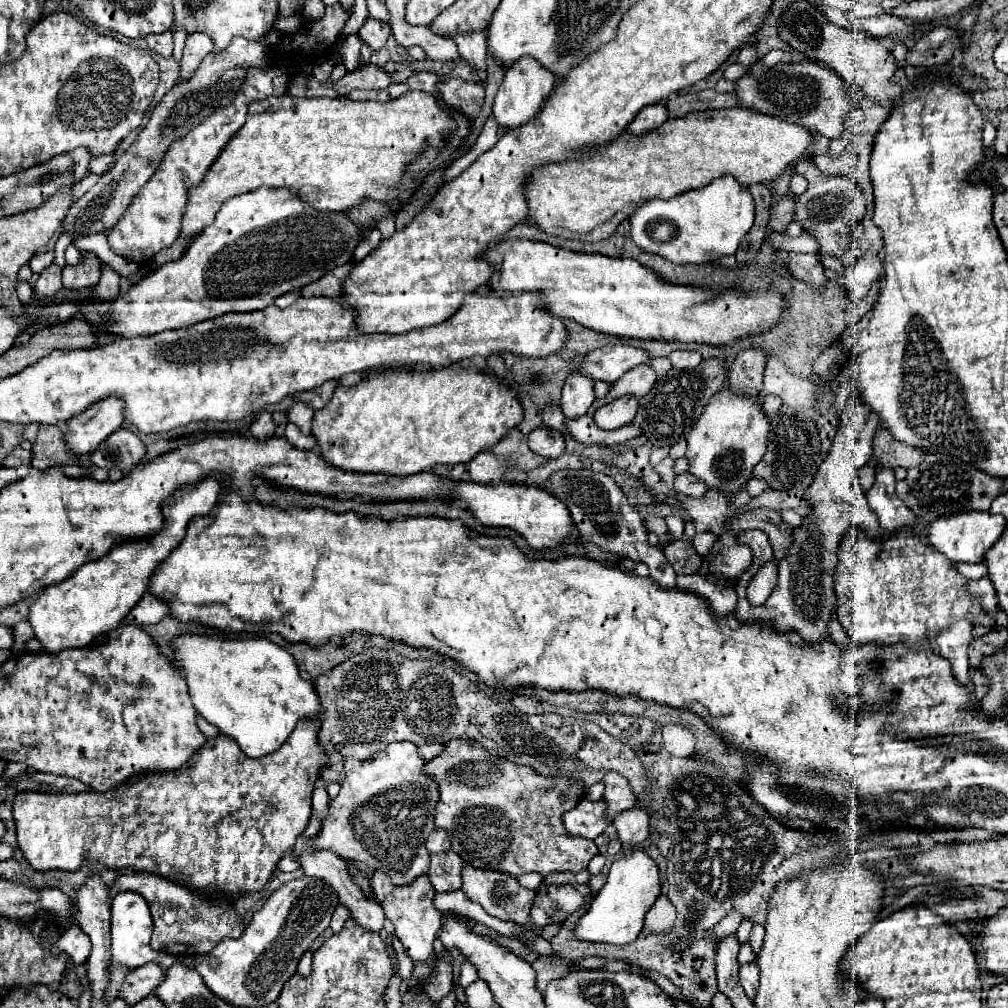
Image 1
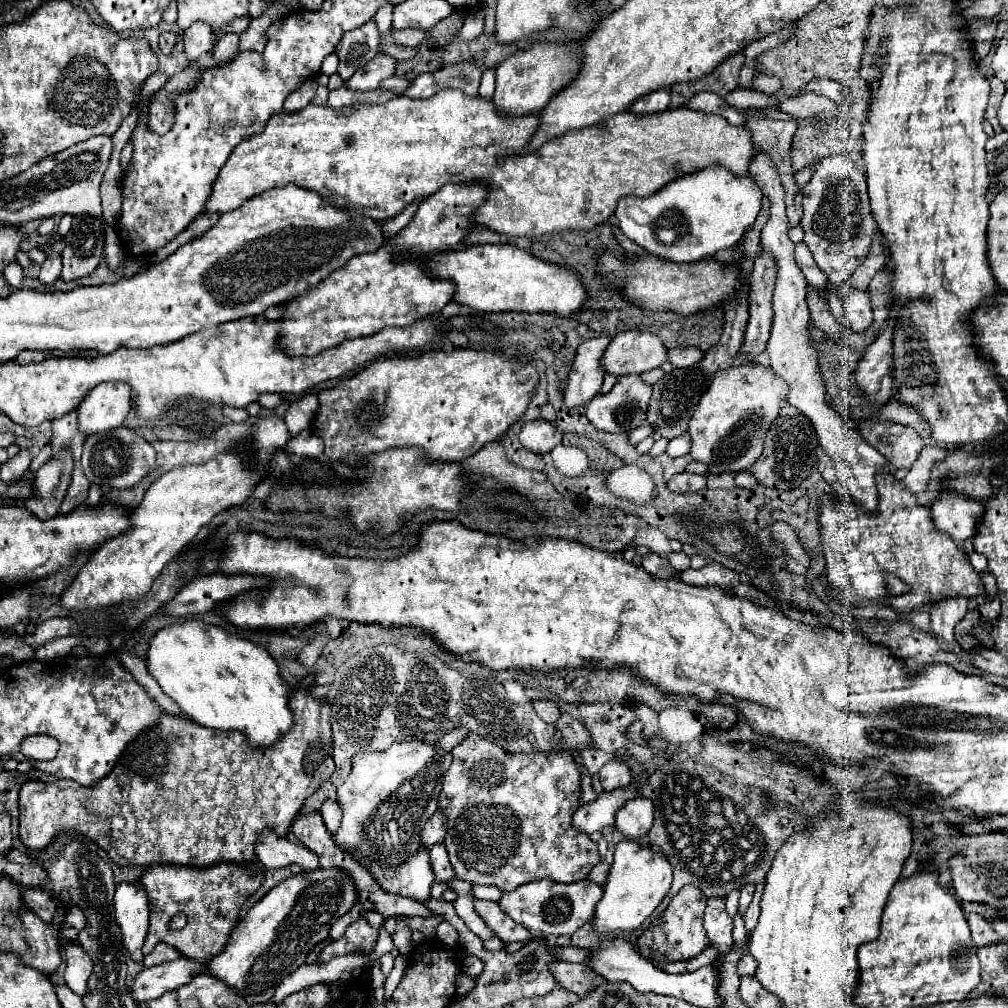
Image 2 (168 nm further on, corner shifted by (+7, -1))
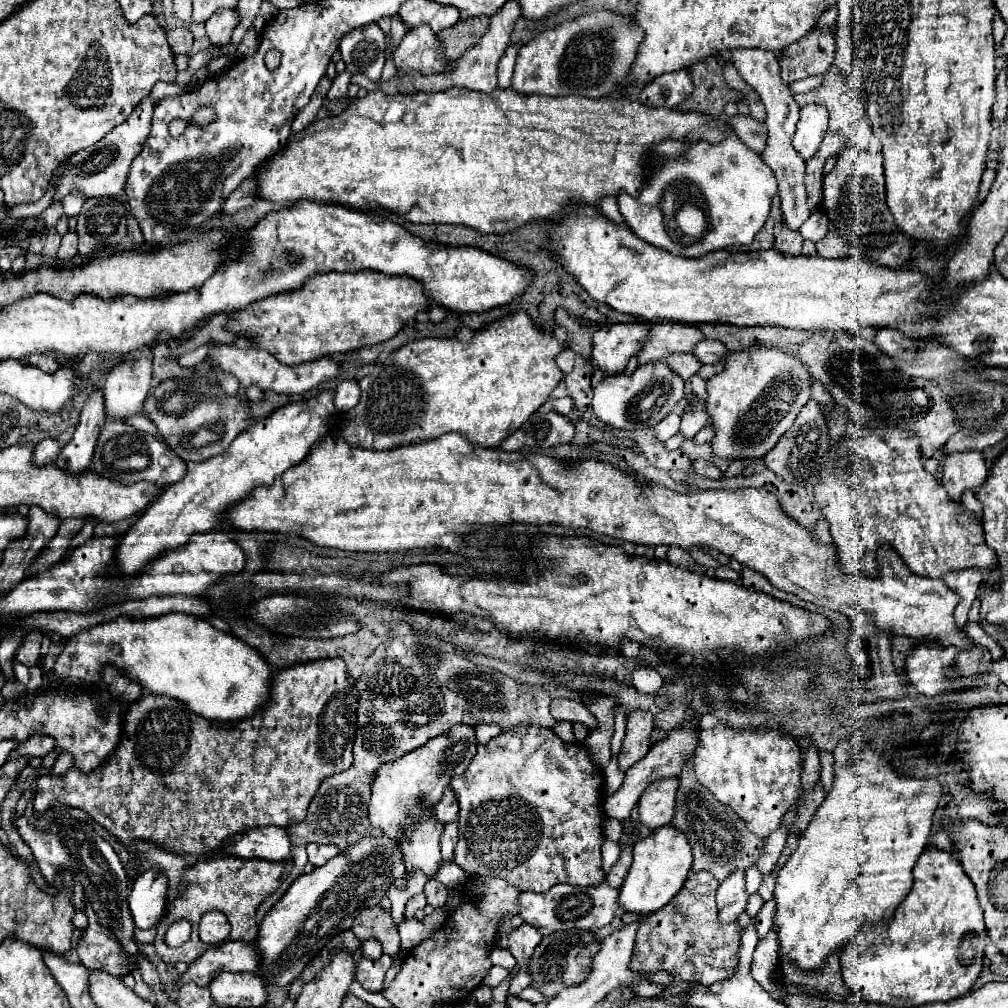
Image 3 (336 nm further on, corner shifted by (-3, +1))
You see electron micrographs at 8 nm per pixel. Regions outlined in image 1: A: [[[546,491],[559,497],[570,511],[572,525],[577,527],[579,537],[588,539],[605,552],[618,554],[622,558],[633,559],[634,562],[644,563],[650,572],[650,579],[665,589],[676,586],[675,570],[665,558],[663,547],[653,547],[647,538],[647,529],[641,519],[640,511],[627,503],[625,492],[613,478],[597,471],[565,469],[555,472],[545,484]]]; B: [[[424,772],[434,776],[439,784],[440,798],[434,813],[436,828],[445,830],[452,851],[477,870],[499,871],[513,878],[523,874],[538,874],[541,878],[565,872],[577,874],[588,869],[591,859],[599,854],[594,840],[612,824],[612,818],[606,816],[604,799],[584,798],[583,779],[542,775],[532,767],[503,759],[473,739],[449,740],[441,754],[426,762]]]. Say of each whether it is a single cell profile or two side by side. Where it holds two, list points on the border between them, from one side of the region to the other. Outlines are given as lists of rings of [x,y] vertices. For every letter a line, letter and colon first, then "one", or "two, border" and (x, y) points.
A: one
B: two, border (584, 798), (562, 815), (562, 822), (571, 834), (593, 840)

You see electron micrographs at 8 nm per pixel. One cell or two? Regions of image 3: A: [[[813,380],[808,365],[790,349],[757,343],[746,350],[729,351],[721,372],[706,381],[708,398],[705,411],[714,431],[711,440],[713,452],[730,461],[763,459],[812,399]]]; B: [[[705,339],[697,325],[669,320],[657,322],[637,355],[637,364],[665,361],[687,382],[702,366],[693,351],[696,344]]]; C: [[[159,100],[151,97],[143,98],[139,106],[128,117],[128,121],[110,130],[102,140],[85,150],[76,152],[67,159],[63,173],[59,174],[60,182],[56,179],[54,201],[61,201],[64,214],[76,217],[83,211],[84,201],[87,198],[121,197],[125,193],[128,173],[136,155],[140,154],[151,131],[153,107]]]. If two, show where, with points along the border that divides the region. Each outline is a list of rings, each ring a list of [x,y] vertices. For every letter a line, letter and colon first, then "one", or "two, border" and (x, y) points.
A: one
B: two, border (692, 353), (675, 352), (665, 361)
C: two, border (85, 198), (81, 192), (73, 191), (61, 201)

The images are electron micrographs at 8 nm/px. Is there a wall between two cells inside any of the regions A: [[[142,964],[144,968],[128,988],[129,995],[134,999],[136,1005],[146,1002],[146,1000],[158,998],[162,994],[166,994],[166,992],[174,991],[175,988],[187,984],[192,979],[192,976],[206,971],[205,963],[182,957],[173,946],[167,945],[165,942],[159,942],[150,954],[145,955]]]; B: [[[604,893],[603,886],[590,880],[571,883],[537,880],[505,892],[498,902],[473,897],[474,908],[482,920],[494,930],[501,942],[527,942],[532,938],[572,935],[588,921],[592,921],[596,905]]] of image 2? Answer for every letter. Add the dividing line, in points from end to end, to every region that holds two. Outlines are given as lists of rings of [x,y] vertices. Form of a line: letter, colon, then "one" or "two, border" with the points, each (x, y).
A: two, border (180, 956), (170, 961), (162, 961), (144, 966)
B: two, border (498, 902), (498, 906), (520, 923), (532, 937)

